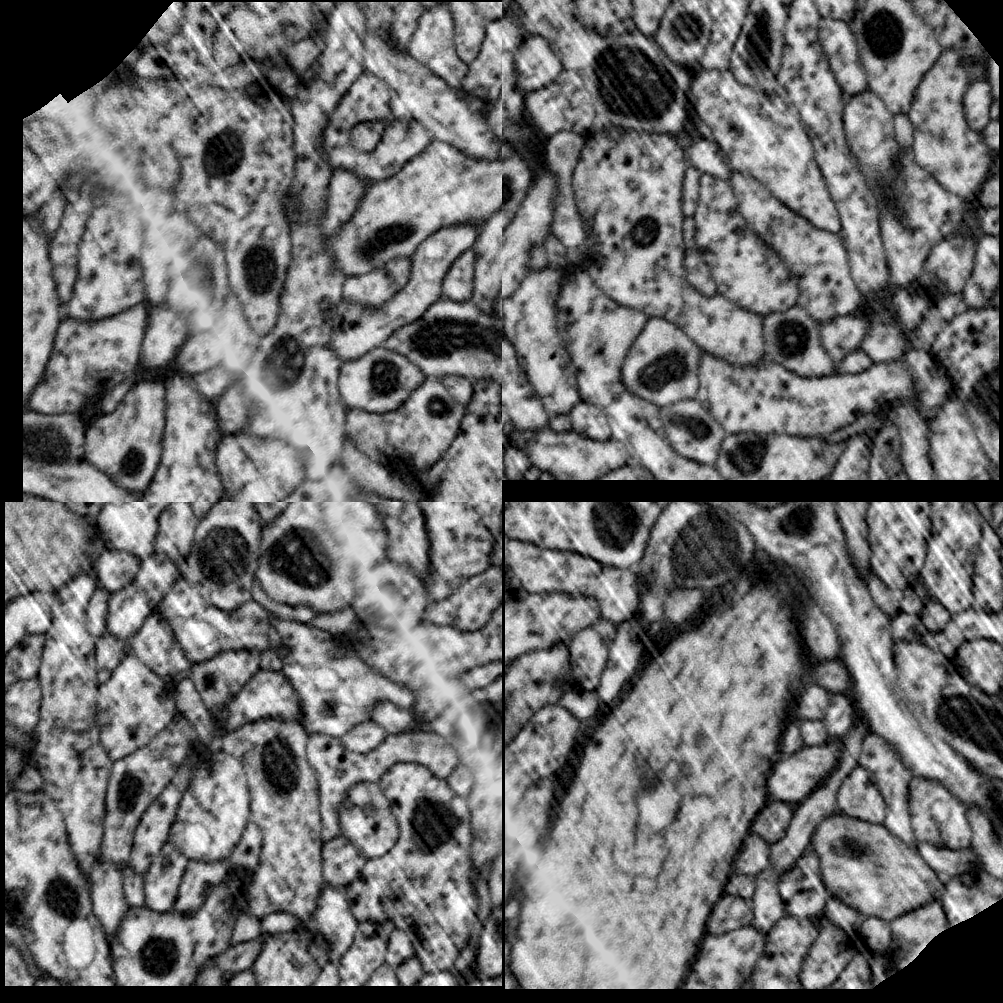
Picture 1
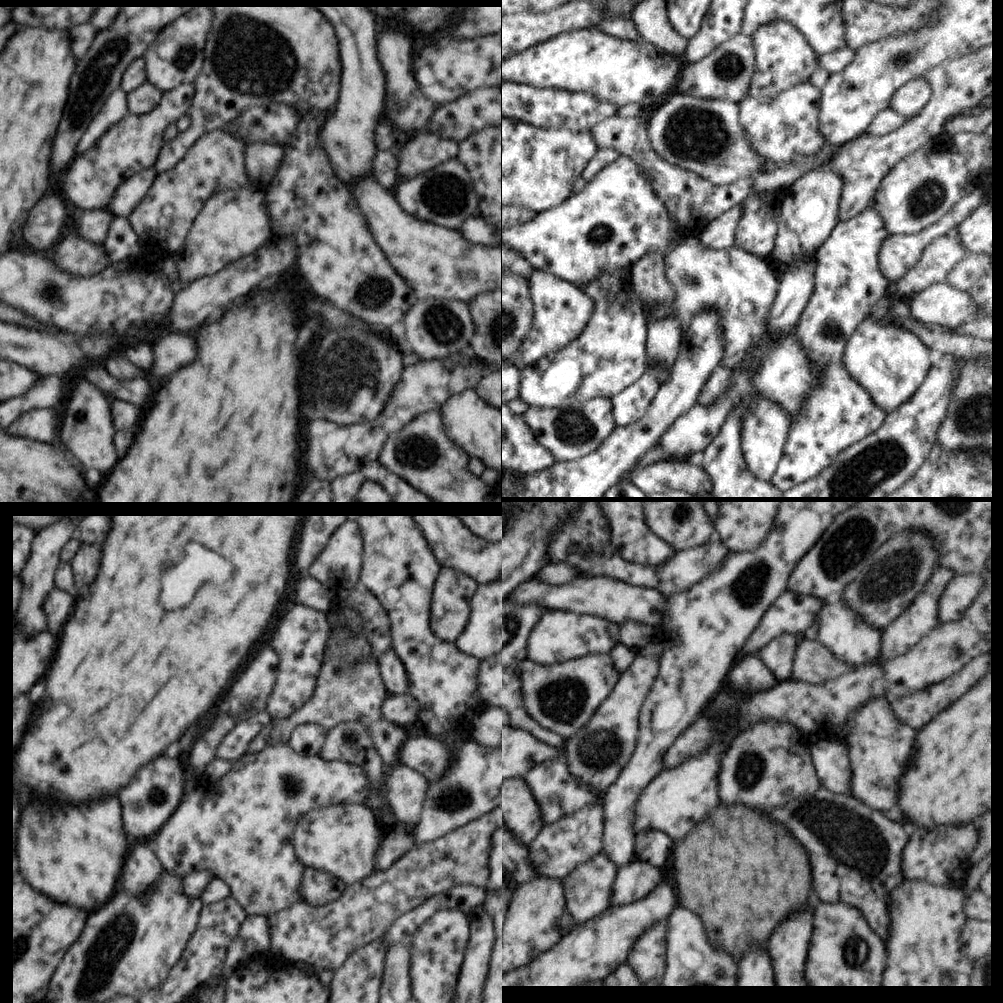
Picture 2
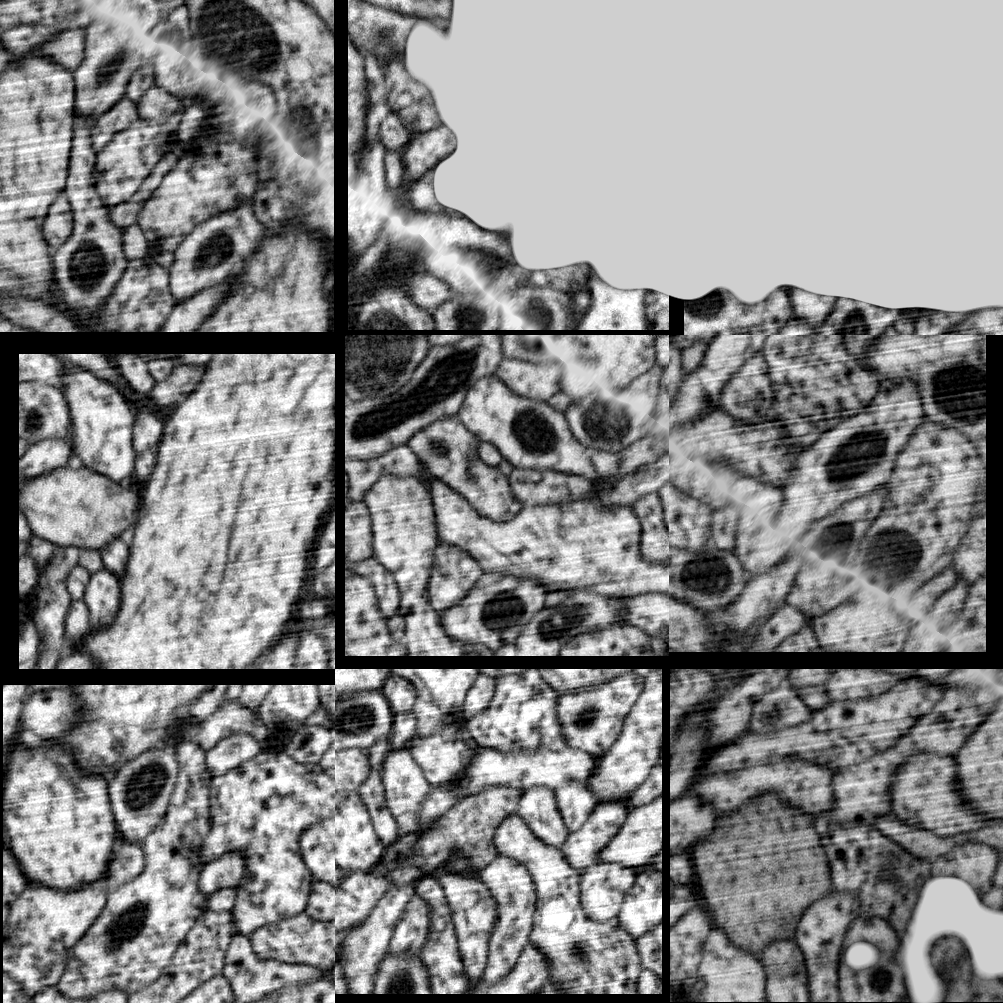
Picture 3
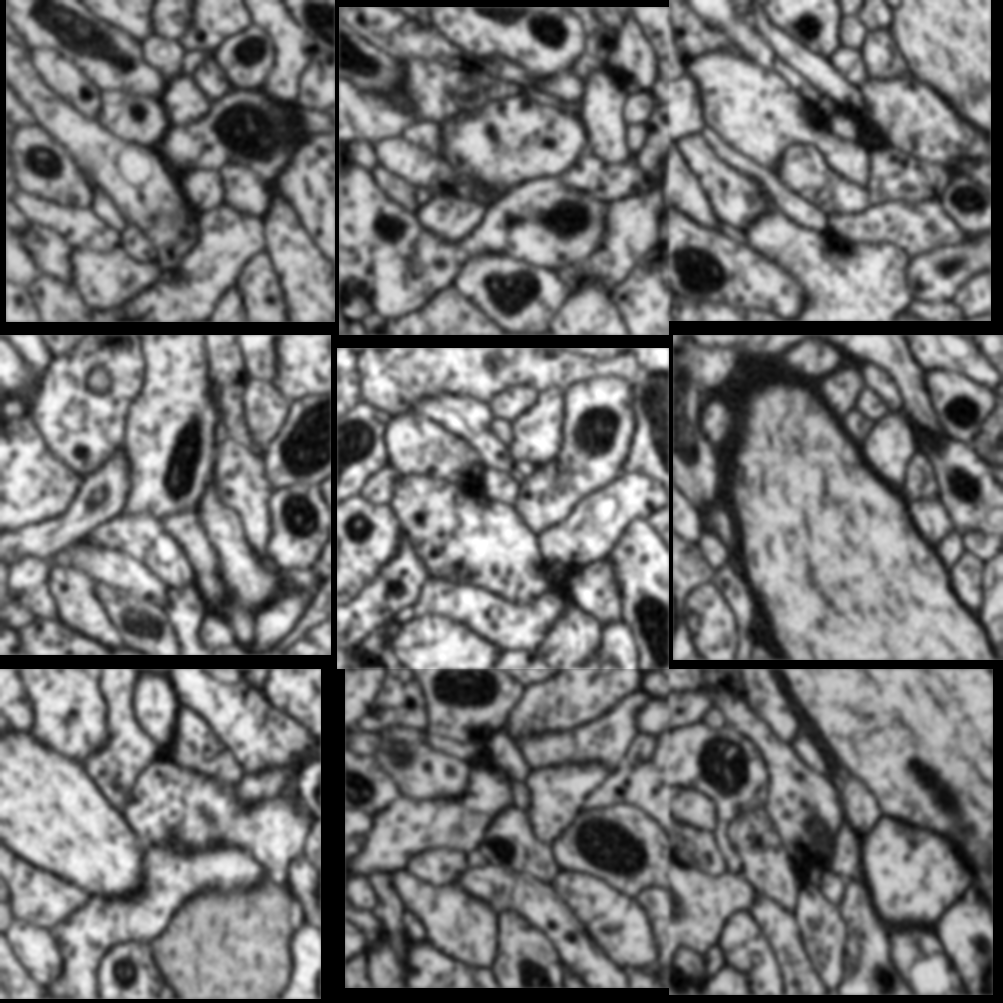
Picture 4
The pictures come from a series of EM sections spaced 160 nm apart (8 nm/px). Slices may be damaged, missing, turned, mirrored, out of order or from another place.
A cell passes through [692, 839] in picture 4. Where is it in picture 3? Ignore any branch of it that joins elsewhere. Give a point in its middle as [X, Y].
[326, 903]

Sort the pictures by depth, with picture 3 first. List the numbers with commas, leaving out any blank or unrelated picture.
3, 2, 1, 4

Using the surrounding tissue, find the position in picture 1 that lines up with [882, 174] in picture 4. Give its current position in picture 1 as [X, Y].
[1000, 609]

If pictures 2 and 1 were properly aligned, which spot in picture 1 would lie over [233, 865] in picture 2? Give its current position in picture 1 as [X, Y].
[402, 913]

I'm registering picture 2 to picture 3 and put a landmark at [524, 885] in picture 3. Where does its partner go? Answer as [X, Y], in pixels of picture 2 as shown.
[511, 870]

